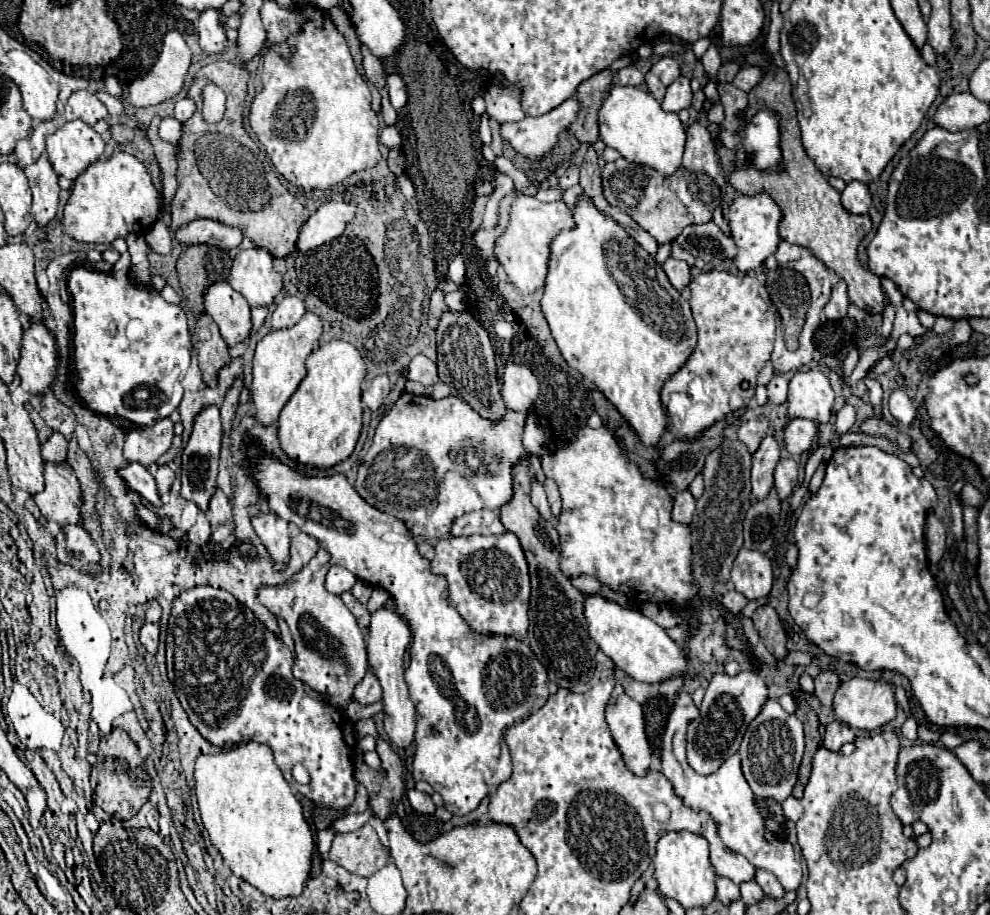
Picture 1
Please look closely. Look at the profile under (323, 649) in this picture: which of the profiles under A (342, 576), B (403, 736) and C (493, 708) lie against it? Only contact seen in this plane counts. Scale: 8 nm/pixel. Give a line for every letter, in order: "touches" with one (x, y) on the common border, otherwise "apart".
A: touches (325, 583)
B: touches (366, 650)
C: touches (328, 551)

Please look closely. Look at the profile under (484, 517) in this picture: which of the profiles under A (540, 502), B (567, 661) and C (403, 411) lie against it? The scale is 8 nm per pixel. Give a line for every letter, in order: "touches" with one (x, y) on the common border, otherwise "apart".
A: apart
B: touches (501, 521)
C: touches (470, 512)

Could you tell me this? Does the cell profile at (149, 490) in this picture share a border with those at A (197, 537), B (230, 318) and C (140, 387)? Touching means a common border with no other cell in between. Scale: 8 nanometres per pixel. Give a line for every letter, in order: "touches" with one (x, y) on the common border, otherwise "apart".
A: apart
B: apart
C: apart

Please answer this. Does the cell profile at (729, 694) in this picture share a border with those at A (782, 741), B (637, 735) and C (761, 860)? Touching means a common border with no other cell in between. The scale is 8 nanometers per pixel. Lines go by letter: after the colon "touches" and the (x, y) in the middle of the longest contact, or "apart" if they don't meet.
A: touches (749, 723)
B: apart
C: touches (685, 750)

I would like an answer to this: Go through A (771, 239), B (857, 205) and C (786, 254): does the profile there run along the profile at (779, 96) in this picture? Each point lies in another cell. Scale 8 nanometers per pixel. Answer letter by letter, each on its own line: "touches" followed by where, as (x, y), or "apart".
A: touches (775, 202)
B: touches (848, 210)
C: touches (793, 243)

